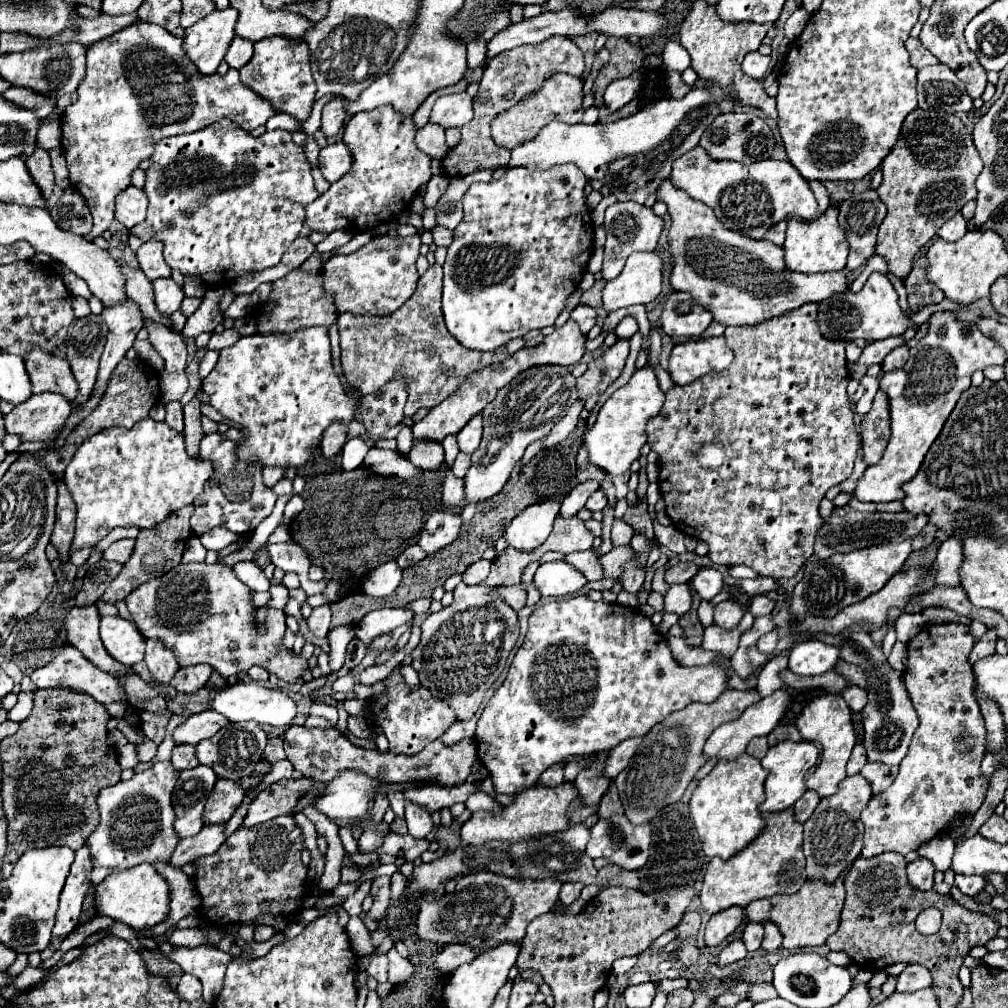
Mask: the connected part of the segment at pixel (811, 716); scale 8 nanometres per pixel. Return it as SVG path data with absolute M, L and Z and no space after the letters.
M839 694L819 696L803 708L801 716L797 718L797 728L803 736L803 740L815 742L815 744L821 746L821 762L815 768L815 772L807 778L807 788L815 790L821 798L827 798L827 796L837 792L839 782L847 776L845 774L845 764L849 762L851 750L857 742L853 722L851 722L851 708L847 706L843 696L839 696Z

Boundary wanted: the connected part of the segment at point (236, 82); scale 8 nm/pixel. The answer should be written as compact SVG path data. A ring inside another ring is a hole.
M135 22L125 30L87 48L87 76L77 88L79 100L63 110L61 144L67 158L71 186L83 194L93 216L93 228L85 234L89 242L103 236L103 232L107 232L107 228L111 226L115 196L131 186L133 170L139 168L145 158L151 158L155 142L167 136L201 130L221 118L229 118L243 130L251 132L263 126L275 114L267 100L259 98L241 84L237 70L229 68L225 76L205 76L199 74L193 62L185 56L187 54L183 50L183 38L177 38L163 30L163 26L155 26L149 22Z

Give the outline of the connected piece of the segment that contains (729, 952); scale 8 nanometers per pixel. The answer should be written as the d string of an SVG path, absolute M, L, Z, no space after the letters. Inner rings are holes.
M733 940L729 942L723 952L719 954L719 966L727 966L731 962L737 962L737 960L743 960L747 956L747 948L743 944L743 940Z

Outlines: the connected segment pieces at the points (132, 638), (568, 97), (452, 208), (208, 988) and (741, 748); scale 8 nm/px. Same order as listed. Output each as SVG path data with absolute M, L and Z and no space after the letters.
M101 616L101 640L107 652L125 666L133 666L145 656L145 638L121 616Z
M553 74L551 78L547 78L547 82L543 84L543 88L537 94L525 98L511 110L499 114L491 124L491 132L493 132L493 140L497 142L497 146L513 150L513 148L521 146L523 142L535 138L539 134L539 130L543 126L547 126L547 122L559 120L565 124L579 124L581 118L583 118L583 82L581 82L581 78L575 78L569 74Z
M483 168L483 170L475 170L473 174L463 176L463 178L451 178L447 190L443 192L443 196L439 198L439 202L435 206L437 224L443 226L443 228L449 228L449 230L455 230L455 226L463 218L463 204L461 204L463 194L467 192L467 188L473 182L487 182L487 180L491 180L493 172L495 170Z
M203 944L197 948L175 948L165 954L165 958L179 964L185 974L197 976L203 982L203 1000L215 1002L223 988L223 976L231 962L231 954L221 952L211 944Z
M777 690L775 694L763 698L761 702L753 704L751 708L747 708L743 712L743 718L737 718L733 722L727 722L727 724L719 726L709 736L709 740L707 740L705 748L703 748L705 754L707 754L707 758L719 758L719 760L727 758L727 760L733 760L733 758L741 756L745 752L745 748L747 748L747 744L749 744L751 738L755 738L755 736L767 736L779 724L779 720L785 714L787 706L789 706L789 692L787 690Z

